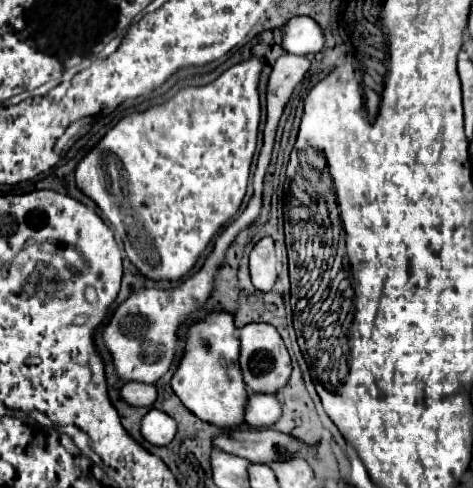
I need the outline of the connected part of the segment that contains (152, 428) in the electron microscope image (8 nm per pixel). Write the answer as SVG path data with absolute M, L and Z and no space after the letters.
M151 409L141 421L143 439L157 447L169 445L175 437L175 431L177 431L177 423L167 413L161 413L159 409Z

